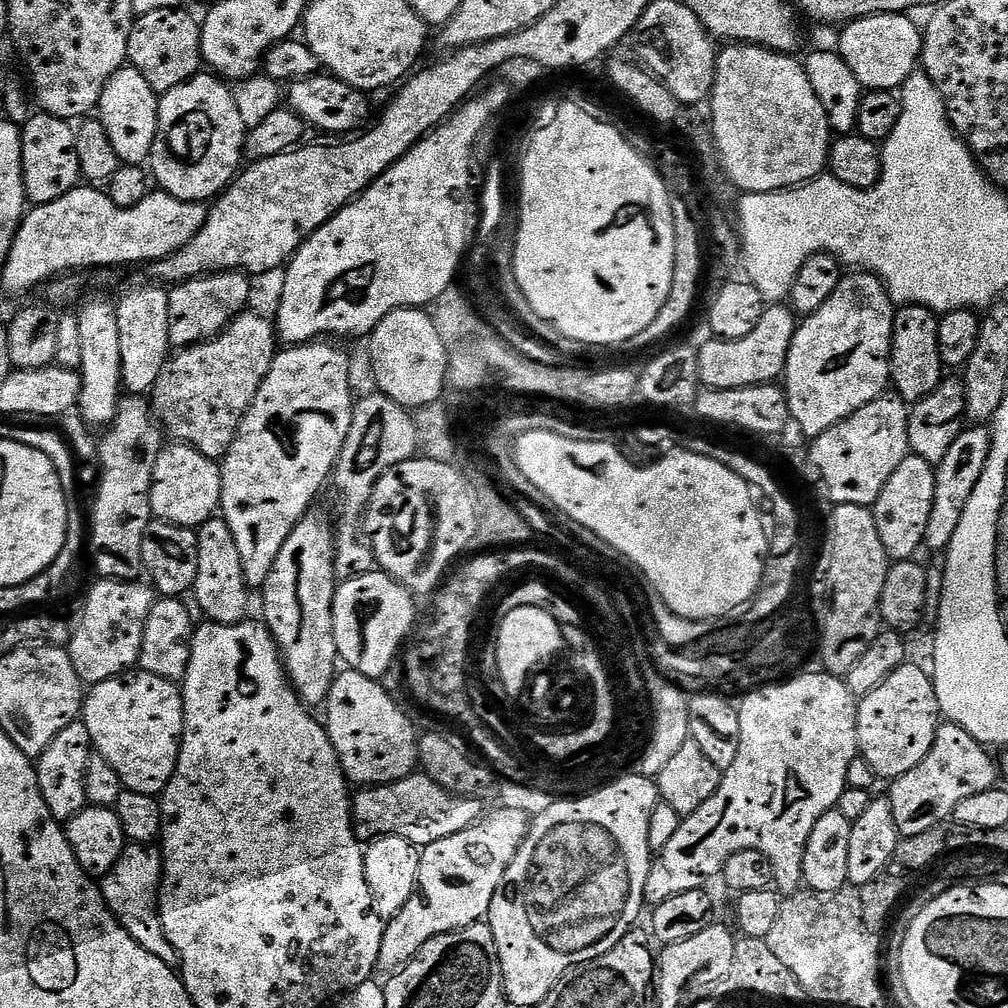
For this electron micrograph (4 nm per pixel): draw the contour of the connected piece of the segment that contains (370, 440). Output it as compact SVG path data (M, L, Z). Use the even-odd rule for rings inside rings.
M381 394L361 396L352 410L350 430L342 446L340 456L333 469L332 484L336 486L340 498L338 522L334 524L336 541L336 575L341 581L364 575L377 567L376 555L362 535L364 510L368 507L368 495L378 478L386 474L398 462L413 459L418 452L416 426L409 409L395 404L391 398Z

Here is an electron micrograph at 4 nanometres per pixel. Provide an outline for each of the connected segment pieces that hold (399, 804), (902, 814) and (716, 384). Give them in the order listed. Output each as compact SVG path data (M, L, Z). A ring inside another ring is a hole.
M413 774L393 784L364 786L352 800L352 828L361 842L377 840L379 836L406 838L411 844L423 846L442 842L450 834L458 834L481 823L486 808L471 796L455 796L438 782L423 774Z
M941 723L934 734L930 754L926 754L926 758L922 758L914 770L906 770L906 774L891 781L889 788L892 789L886 793L899 835L908 837L923 834L932 827L943 825L953 819L955 810L966 798L997 787L998 764L991 754L985 745L966 734L962 726Z
M776 302L765 307L758 324L745 337L737 340L709 338L697 351L701 385L714 390L738 390L779 381L784 374L797 325L798 317L791 307Z

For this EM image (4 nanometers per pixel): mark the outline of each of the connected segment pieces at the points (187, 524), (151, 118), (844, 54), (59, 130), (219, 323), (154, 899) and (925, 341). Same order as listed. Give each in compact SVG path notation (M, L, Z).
M169 443L160 449L154 462L150 486L150 506L157 521L175 527L196 530L217 515L222 494L221 465L206 454L194 450L189 444Z
M131 66L119 68L106 82L98 105L98 119L105 127L121 165L140 166L151 157L158 130L159 113L160 96L152 89L150 82L146 82L146 78L138 74L136 68Z
M878 14L877 16L867 16L861 20L853 20L852 23L843 25L841 32L844 33L840 36L838 53L846 66L854 72L855 78L864 90L892 92L903 88L911 81L912 73L917 71L924 51L921 25L916 25L912 19L913 17L908 14Z
M29 115L28 123L22 128L24 189L33 205L54 202L82 180L73 125L57 116L39 115Z
M214 272L210 276L199 276L193 280L183 280L180 284L175 285L168 292L169 300L169 342L171 347L176 350L183 350L186 348L192 347L194 344L200 344L203 340L212 340L219 334L219 332L227 326L232 319L236 316L239 316L241 312L245 311L248 308L248 299L250 298L250 286L249 286L249 277L242 272Z
M131 843L125 845L115 866L101 879L101 892L108 908L115 914L116 920L142 946L147 953L154 954L172 966L177 963L176 951L170 946L161 929L159 914L160 881L163 879L163 855L151 845Z
M917 304L903 305L895 311L890 377L895 393L903 397L905 403L913 404L930 395L944 378L944 365L939 354L938 323L939 317L934 312Z

